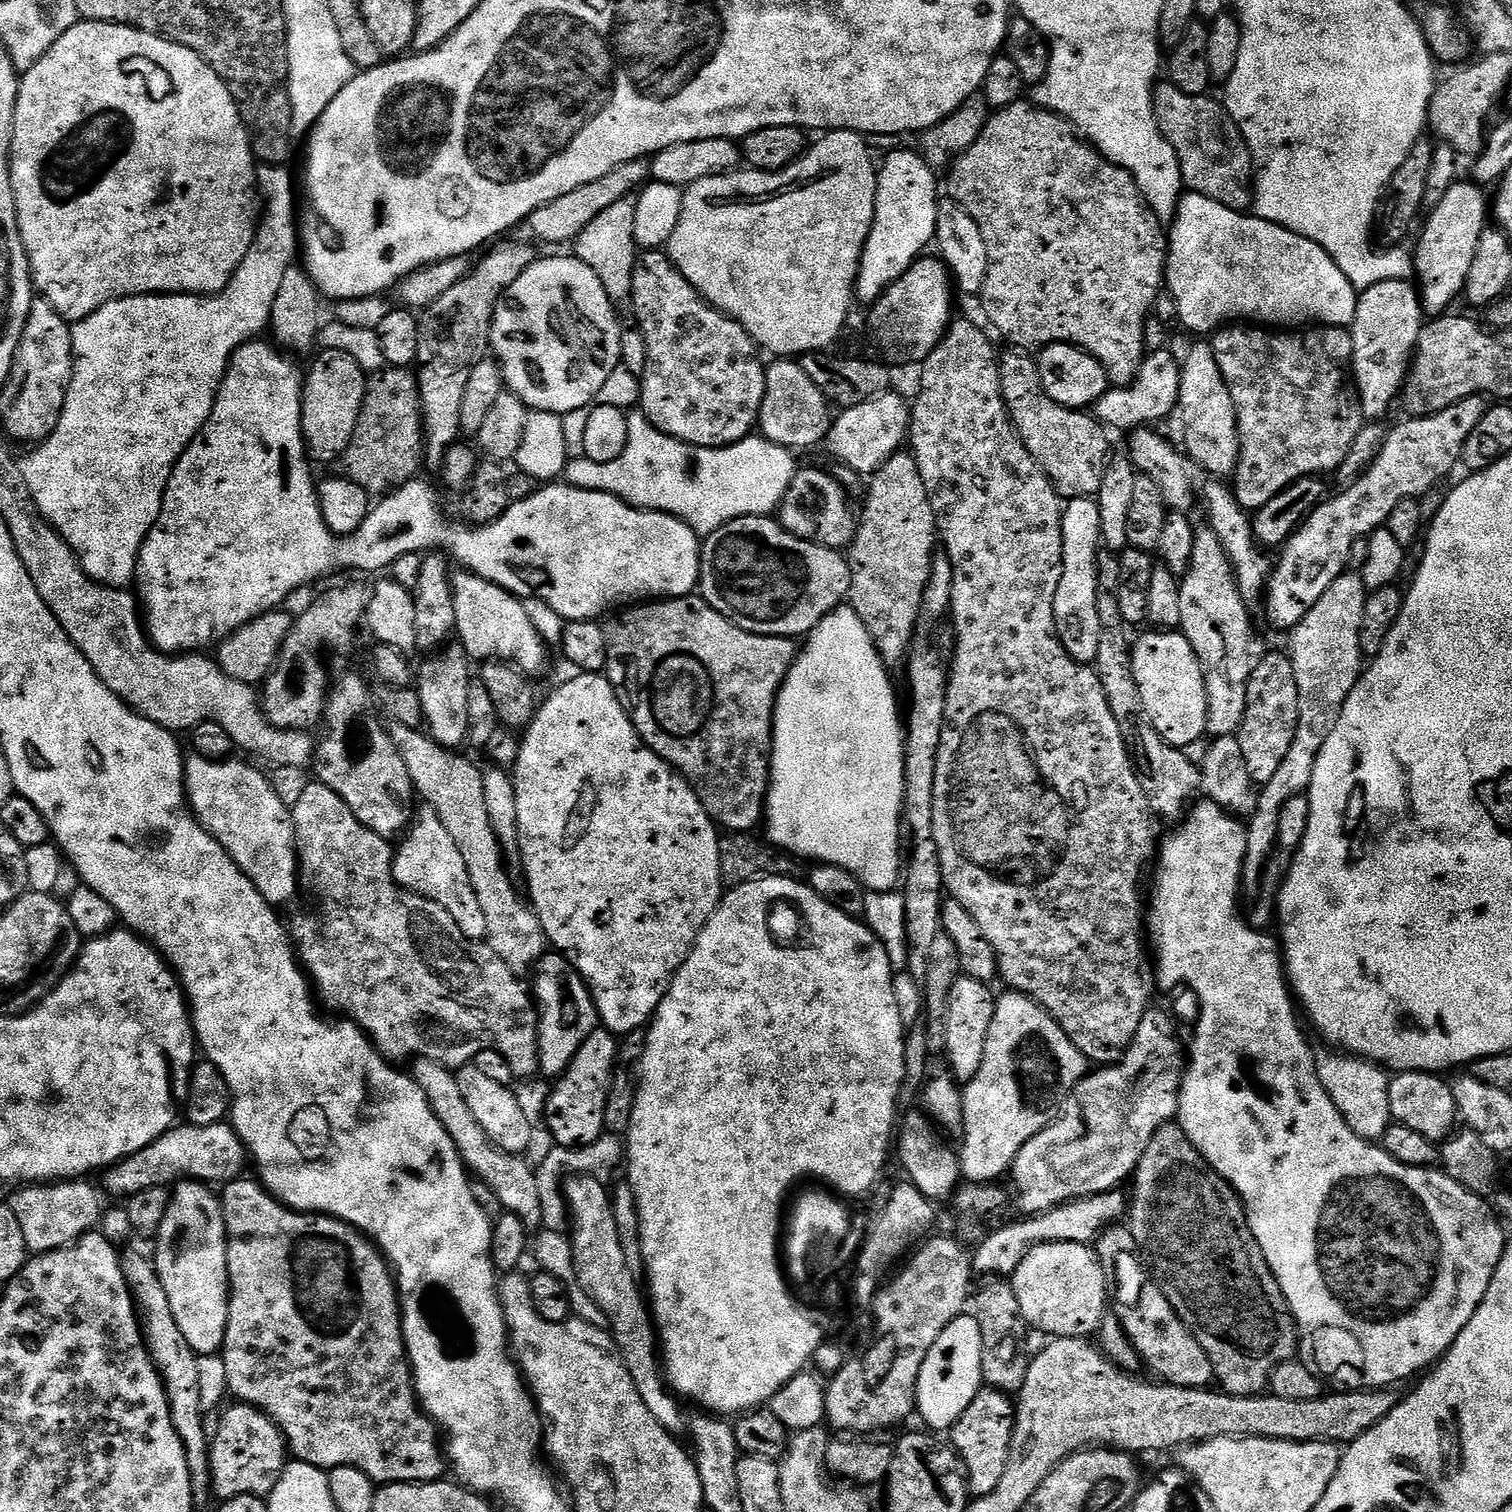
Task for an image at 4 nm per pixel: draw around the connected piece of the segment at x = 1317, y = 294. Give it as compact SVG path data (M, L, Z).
M1197 192L1181 195L1167 238L1166 291L1178 306L1180 324L1192 332L1212 334L1233 322L1333 328L1348 328L1354 322L1357 288L1338 270L1334 258L1322 246L1310 242L1310 238L1302 238L1261 216L1230 210L1222 202Z

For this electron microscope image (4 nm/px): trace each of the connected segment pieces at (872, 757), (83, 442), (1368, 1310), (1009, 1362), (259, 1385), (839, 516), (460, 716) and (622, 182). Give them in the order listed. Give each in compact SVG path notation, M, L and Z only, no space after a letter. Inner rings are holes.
M841 606L835 608L830 614L826 614L826 618L822 618L822 622L818 622L816 629L808 633L803 641L802 647L797 651L796 660L792 664L792 669L788 671L788 676L784 680L784 684L780 688L780 693L776 695L776 713L772 719L772 778L768 786L768 799L766 801L766 828L768 824L767 839L771 841L777 849L785 848L788 852L793 852L796 856L805 856L811 862L819 862L822 864L833 864L842 870L846 870L850 874L854 874L861 885L869 892L890 892L893 891L901 883L902 880L902 852L900 856L900 832L902 836L902 813L904 810L904 738L906 735L905 725L902 723L902 708L896 705L896 692L892 689L892 680L888 677L890 672L889 665L885 664L880 656L876 644L870 638L870 634L866 630L866 626L862 622L862 618L858 618L858 614L851 606Z
M266 164L256 169L256 186L262 197L262 215L256 225L256 237L250 246L250 254L242 258L242 266L234 270L228 285L221 292L213 296L173 296L161 294L159 296L127 296L121 300L106 302L94 314L90 314L85 320L78 320L72 324L72 381L70 390L66 394L66 406L62 410L62 418L58 426L49 436L35 445L19 461L20 472L26 478L26 486L38 506L38 510L53 528L72 547L72 552L79 560L84 573L92 580L105 584L108 588L133 587L136 579L136 564L140 560L140 551L154 526L158 522L158 514L162 510L164 491L170 482L170 474L178 462L178 458L202 430L202 426L210 418L210 410L214 410L216 395L220 389L220 383L228 369L230 358L250 341L263 337L269 331L271 311L274 298L277 297L278 289L281 288L282 278L286 270L295 265L298 253L302 248L302 241L298 231L298 184L292 181L291 167L283 164Z
M1211 798L1193 803L1187 815L1173 827L1177 828L1165 840L1163 837L1159 841L1152 901L1149 899L1146 904L1146 932L1147 935L1148 932L1152 935L1152 944L1156 947L1155 983L1164 988L1179 989L1183 986L1195 994L1200 1002L1200 1015L1194 1024L1196 1033L1192 1036L1192 1045L1189 1048L1187 1045L1186 1048L1184 1080L1180 1083L1178 1123L1190 1138L1190 1142L1207 1158L1214 1171L1227 1180L1244 1201L1248 1225L1258 1246L1262 1246L1266 1262L1286 1298L1288 1311L1296 1320L1299 1332L1298 1356L1304 1365L1325 1381L1333 1380L1336 1386L1344 1390L1400 1386L1403 1385L1403 1380L1410 1379L1415 1372L1423 1373L1431 1369L1456 1341L1466 1322L1474 1318L1474 1310L1478 1310L1482 1298L1486 1298L1486 1290L1498 1270L1506 1237L1500 1229L1501 1221L1497 1213L1489 1205L1488 1209L1484 1205L1487 1203L1481 1197L1468 1192L1439 1167L1411 1168L1395 1160L1379 1143L1358 1138L1358 1134L1354 1134L1354 1130L1346 1126L1346 1118L1338 1114L1338 1106L1330 1102L1330 1094L1326 1094L1318 1078L1313 1045L1308 1045L1308 1040L1296 1021L1297 1009L1294 1007L1294 996L1286 979L1281 941L1277 937L1275 940L1270 936L1272 934L1253 929L1243 915L1240 917L1240 912L1236 909L1236 903L1240 900L1240 888L1242 889L1248 841L1247 827L1236 820L1239 819L1233 813Z
M992 1278L987 1282L989 1284L975 1289L970 1300L970 1314L978 1322L978 1331L982 1334L982 1378L989 1389L1019 1394L1022 1382L1026 1382L1030 1359L1030 1329L1020 1317L1018 1297L1014 1295L1011 1283L1004 1278Z
M241 1178L223 1185L219 1193L224 1225L228 1235L228 1321L222 1349L224 1356L224 1380L235 1399L265 1412L280 1427L285 1445L296 1460L315 1468L331 1470L350 1466L362 1470L377 1485L430 1484L441 1479L446 1472L446 1460L442 1455L442 1436L435 1420L425 1414L416 1398L416 1386L412 1383L412 1366L404 1351L404 1335L400 1329L400 1297L390 1265L379 1248L357 1228L332 1216L298 1212L277 1200L259 1179Z
M801 467L793 476L784 500L778 509L780 525L790 534L827 548L844 550L856 536L858 523L857 509L852 509L845 491L835 475L823 472L820 468Z
M448 646L439 654L425 660L428 661L421 668L419 665L414 690L422 702L427 735L432 737L435 744L441 744L446 749L459 749L459 744L468 740L470 690L474 683L474 672L468 669L470 657L463 648Z
M647 159L622 162L622 166L614 166L610 174L602 174L602 178L594 178L594 182L586 182L586 186L578 186L578 190L570 190L570 194L562 194L562 198L554 198L554 202L546 202L546 206L536 208L527 218L526 229L533 241L544 244L571 245L602 214L602 210L614 206L614 202L622 202L622 198L639 193L650 180L650 164Z

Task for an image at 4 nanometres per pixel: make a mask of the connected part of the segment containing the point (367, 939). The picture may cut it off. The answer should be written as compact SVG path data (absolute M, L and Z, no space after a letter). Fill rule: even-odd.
M319 782L311 783L301 790L296 804L291 805L292 825L296 831L298 872L303 883L305 880L312 887L313 894L320 899L320 917L298 917L293 924L290 924L290 939L305 973L314 985L314 992L319 1003L333 1008L336 1014L341 1017L354 1021L364 1031L364 1035L372 1041L377 1052L389 1062L408 1059L411 1061L413 1058L419 1058L438 1062L443 1068L459 1070L471 1065L480 1051L494 1050L509 1064L513 1077L517 1081L535 1077L540 1071L536 1005L525 981L523 984L520 981L523 979L517 973L512 972L510 966L506 966L506 962L502 962L502 958L498 958L498 954L494 954L494 950L487 942L477 942L465 938L462 930L458 930L458 922L454 922L454 918L450 918L450 914L446 914L446 910L442 910L442 906L438 906L438 902L420 896L417 892L406 890L402 885L397 884L396 879L392 877L393 845L378 834L374 834L374 830L366 830L366 826L362 826L362 822L358 822L358 818L354 818L350 806L346 806L346 802L342 798L338 798L338 794L334 794L334 790L330 790L330 786Z

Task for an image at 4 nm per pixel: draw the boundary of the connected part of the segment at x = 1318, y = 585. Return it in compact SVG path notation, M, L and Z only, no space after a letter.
M1471 396L1446 410L1442 410L1433 416L1417 416L1405 419L1405 424L1400 424L1396 429L1389 431L1384 438L1384 444L1380 447L1380 453L1376 455L1368 471L1353 480L1337 496L1329 495L1320 501L1309 512L1304 523L1297 528L1288 543L1279 553L1280 561L1275 561L1272 574L1268 577L1266 589L1266 605L1268 604L1268 620L1276 628L1291 630L1306 618L1306 614L1330 590L1334 581L1349 571L1348 559L1356 539L1367 537L1374 530L1385 527L1390 518L1390 510L1398 506L1403 500L1415 500L1426 490L1430 490L1435 484L1441 483L1442 478L1448 478L1452 467L1460 464L1460 455L1464 449L1466 438L1478 422L1487 414L1490 404L1485 397Z

